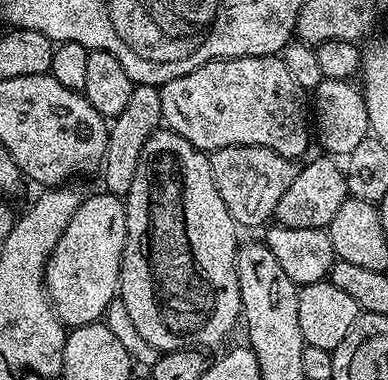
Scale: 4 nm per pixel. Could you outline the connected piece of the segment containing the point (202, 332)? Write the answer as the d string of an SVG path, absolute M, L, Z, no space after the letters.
M157 129L151 137L142 145L142 157L138 157L138 173L134 173L134 185L130 185L130 193L126 196L128 216L126 217L126 245L124 256L120 262L120 290L118 292L119 302L126 305L138 333L150 345L157 347L161 353L166 351L186 351L189 349L209 349L216 347L236 327L236 319L241 318L241 302L239 277L237 275L236 261L238 242L236 234L238 228L235 221L230 217L222 197L218 197L218 189L214 189L214 177L210 177L210 165L208 155L203 151L196 150L195 145L186 141L176 131Z

